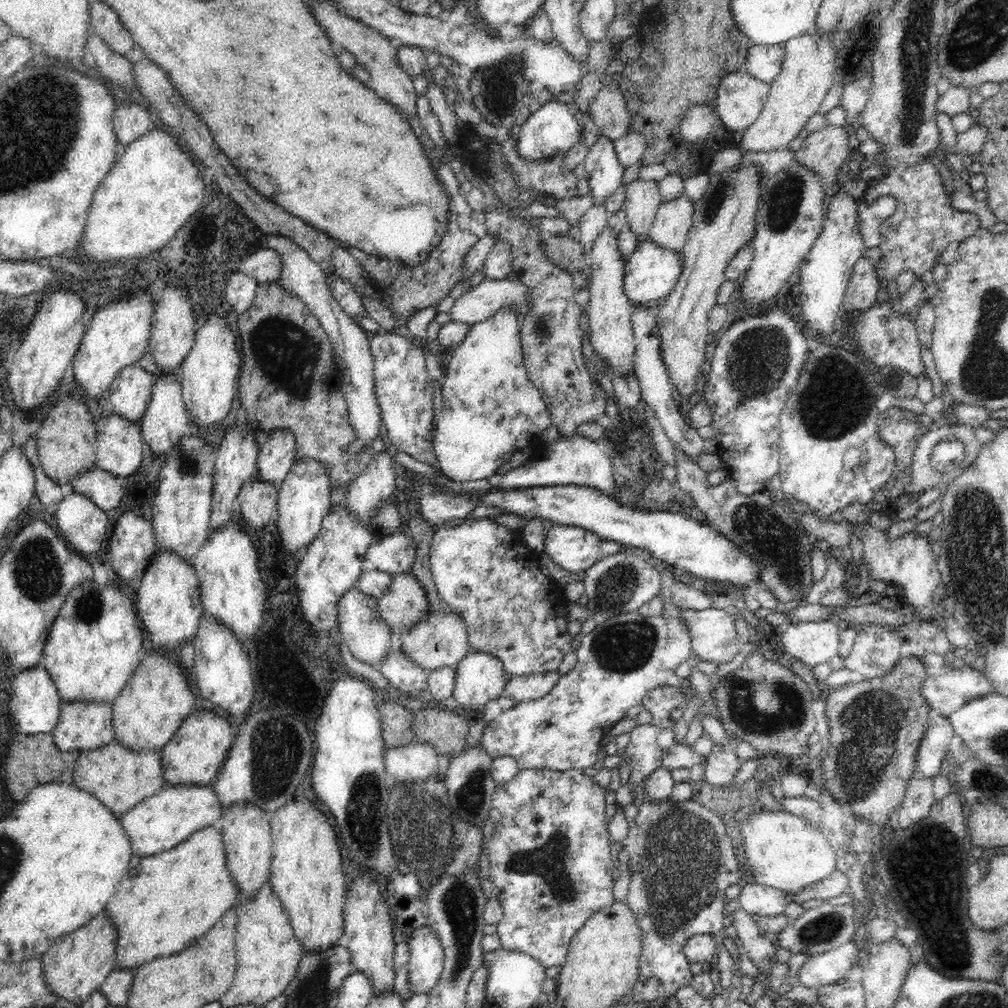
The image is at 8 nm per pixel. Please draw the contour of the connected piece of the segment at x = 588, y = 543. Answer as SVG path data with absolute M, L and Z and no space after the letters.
M549 525L544 541L543 551L553 558L556 564L570 572L582 574L595 562L605 556L628 550L624 545L617 542L601 539L597 534L577 526Z

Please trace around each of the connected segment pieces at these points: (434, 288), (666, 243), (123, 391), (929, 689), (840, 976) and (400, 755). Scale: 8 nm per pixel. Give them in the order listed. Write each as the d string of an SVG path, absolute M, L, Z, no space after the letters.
M450 209L450 220L448 220L446 232L440 239L440 244L428 254L428 258L420 265L404 265L402 262L388 258L379 258L364 252L356 253L357 260L366 272L379 284L383 292L391 296L393 313L398 327L407 328L406 318L428 306L433 306L437 312L443 309L444 298L449 295L453 286L461 280L468 280L473 274L463 269L463 261L466 254L478 242L480 238L470 231L463 230L457 226L458 216L454 209Z
M686 194L663 203L649 232L656 246L682 253L693 226L694 203Z
M137 364L124 366L108 386L114 412L130 422L139 422L148 408L156 374Z
M969 665L930 675L922 686L922 697L932 708L932 713L944 717L957 712L970 700L991 692L986 676Z
M849 943L832 948L822 954L814 954L799 968L795 983L808 988L823 987L828 984L846 980L849 971L857 963L859 950L856 944Z
M412 742L384 752L384 766L391 782L422 782L437 770L438 753L431 744Z

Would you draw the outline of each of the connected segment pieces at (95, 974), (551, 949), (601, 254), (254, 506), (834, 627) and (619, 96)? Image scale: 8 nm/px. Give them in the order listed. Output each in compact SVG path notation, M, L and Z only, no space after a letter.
M105 911L97 914L78 930L72 930L71 934L58 938L40 956L47 987L56 996L74 1004L86 1000L92 992L99 990L106 977L115 969L117 938L115 926Z
M520 769L516 776L495 789L492 798L492 810L489 812L489 821L494 824L492 836L490 836L489 848L489 879L495 888L497 899L503 908L503 917L497 924L497 934L499 935L501 944L500 948L510 951L520 951L526 953L536 961L542 963L542 966L548 968L550 966L562 966L566 960L568 950L577 934L577 931L584 926L584 922L591 917L596 910L602 910L606 906L610 906L614 900L612 888L614 888L615 880L612 878L614 867L617 865L614 845L611 844L610 831L608 831L609 819L606 817L606 793L607 788L599 786L593 777L586 775L583 769L568 769L565 771L557 771L550 769Z
M610 226L601 231L598 238L595 240L590 254L585 256L585 262L591 268L591 284L589 290L588 299L588 318L586 323L588 324L589 341L592 344L592 348L597 354L599 360L605 360L605 364L611 366L611 370L616 376L628 376L633 374L634 370L634 352L636 352L634 330L631 322L632 312L635 310L633 304L626 298L624 294L624 267L628 259L624 259L620 255L620 249L618 249L618 236L612 231Z
M258 474L240 488L237 499L240 501L240 516L251 528L264 528L276 517L277 494L279 487L260 481Z
M826 620L789 623L781 629L784 650L810 667L828 664L838 654L841 626Z
M602 87L589 106L592 130L612 140L628 134L630 114L622 91L616 87Z

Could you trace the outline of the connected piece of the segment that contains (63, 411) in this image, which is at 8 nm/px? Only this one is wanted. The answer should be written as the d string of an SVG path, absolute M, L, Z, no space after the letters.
M61 396L47 412L37 432L37 455L43 471L58 485L72 483L84 470L95 467L97 430L95 420L82 398Z

